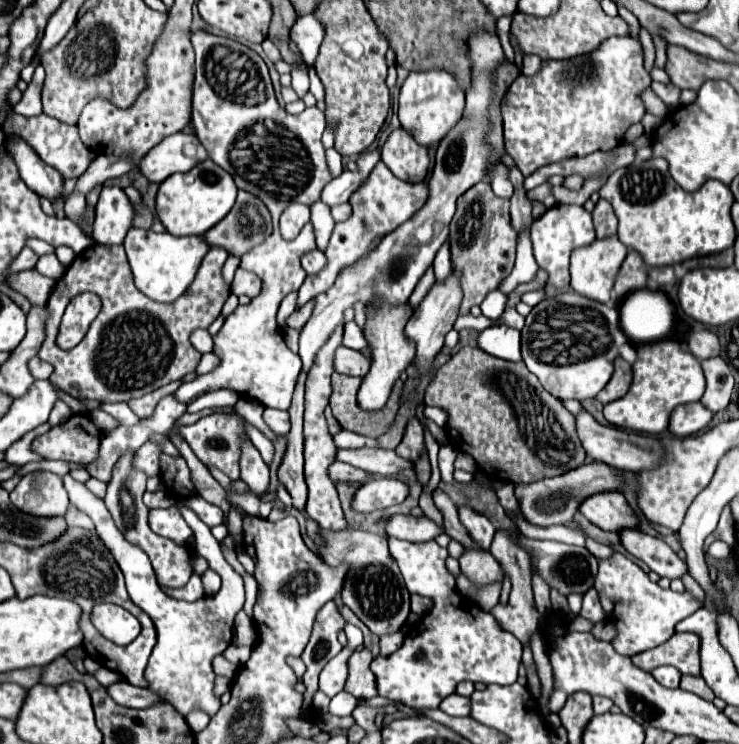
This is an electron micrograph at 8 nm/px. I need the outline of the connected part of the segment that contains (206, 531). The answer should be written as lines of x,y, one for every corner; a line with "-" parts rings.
70,474
64,476
64,486
66,486
66,492
70,496
70,504
74,504
78,510
86,512
92,518
98,536
102,538
106,548
114,554
114,558
116,558
116,562
118,562
118,566
120,566
120,570
126,578
126,588
128,588
128,594
132,598
132,602
138,608
142,608
152,618
152,622
156,626
158,642
152,650
152,656
148,660
146,674
144,674
146,680
148,680
148,690
158,694
162,700
170,702
182,716
188,716
192,710
202,710
202,712
214,716
220,708
220,700
216,700
214,692
212,692
214,676
216,676
214,670
212,670
212,660
214,660
214,656
222,654
232,644
234,616
244,606
244,580
226,562
226,558
220,550
220,542
210,534
210,528
198,518
198,514
188,510
182,502
176,504
182,518
186,520
186,524
194,532
196,554
206,558
212,570
218,570
218,574
222,578
222,588
218,590
218,594
200,598
196,602
170,598
158,586
148,556
140,548
132,546
118,532
118,528
114,526
114,522
110,518
110,512
106,510
104,502
100,498
96,498
84,484
76,482

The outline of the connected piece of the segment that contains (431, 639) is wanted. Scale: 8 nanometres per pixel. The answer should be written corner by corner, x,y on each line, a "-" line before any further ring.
388,538
388,544
390,544
390,554
398,562
410,594
420,594
434,600
434,608
426,616
422,616
420,622
410,626
400,650
396,650
388,658
378,656
370,664
378,682
378,694
392,702
400,700
410,708
438,708
438,704
446,696
454,694
456,684
462,680
484,682
484,684
514,684
522,662
522,642
518,642
518,638
502,630
498,622
494,622
494,616
490,612
484,612
474,600
456,592
456,580
444,566
448,550
438,546
434,540
416,544
416,542

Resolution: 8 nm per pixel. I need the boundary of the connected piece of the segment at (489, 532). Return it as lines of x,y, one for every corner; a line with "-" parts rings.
460,508
458,510
458,516
460,516
460,522
464,524
464,528
468,530
470,538
482,548
482,550
488,550
490,544
492,544
492,538
494,538
494,526
490,524
488,518
484,518
482,514
476,514
472,508

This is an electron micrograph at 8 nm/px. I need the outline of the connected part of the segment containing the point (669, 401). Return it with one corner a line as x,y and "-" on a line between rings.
662,340
640,346
638,360
634,362
632,368
634,368
634,380
628,394
604,406
604,418
618,428
644,434
668,432
672,410
680,404
698,402
706,388
700,360
696,360
690,352
686,352
682,344
676,340

